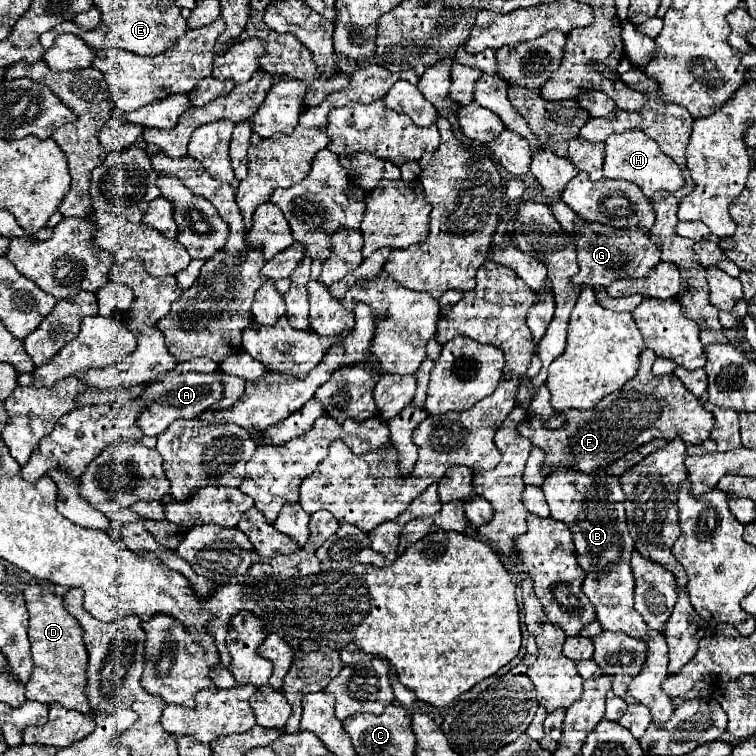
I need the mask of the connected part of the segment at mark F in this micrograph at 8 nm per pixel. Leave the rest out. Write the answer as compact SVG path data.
M652 349L642 351L640 369L622 391L604 397L594 409L566 411L566 425L562 429L542 427L534 417L526 417L518 431L532 441L532 445L546 451L548 471L556 465L576 467L582 473L594 473L598 467L608 467L624 453L636 449L636 445L648 443L650 439L674 439L680 437L686 443L702 443L714 429L714 415L702 407L700 399L694 397L674 375L652 375L650 361L656 357Z

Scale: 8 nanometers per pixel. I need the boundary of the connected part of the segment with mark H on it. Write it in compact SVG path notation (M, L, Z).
M628 129L616 135L610 135L606 141L606 155L604 155L604 177L610 179L624 179L632 181L642 187L644 195L648 199L654 197L654 193L676 193L684 187L684 177L678 165L660 151L660 147L640 129Z

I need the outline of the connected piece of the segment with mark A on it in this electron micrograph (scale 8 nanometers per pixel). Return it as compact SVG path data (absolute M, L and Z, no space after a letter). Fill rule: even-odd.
M180 373L172 377L164 377L160 381L148 383L140 395L134 399L146 401L146 407L140 411L136 425L144 431L144 435L160 435L168 425L178 419L194 419L206 409L210 409L216 401L222 399L222 383L216 373Z

